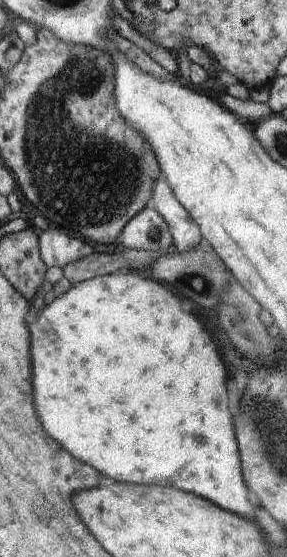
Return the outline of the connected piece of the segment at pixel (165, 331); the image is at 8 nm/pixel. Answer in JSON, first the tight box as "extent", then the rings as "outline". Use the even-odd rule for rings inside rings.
{"extent":[30,272,258,522],"outline":[[[142,272],[127,274],[110,273],[94,277],[75,284],[67,293],[57,296],[54,301],[40,312],[38,322],[30,328],[32,332],[32,386],[34,386],[34,400],[38,418],[44,430],[74,458],[94,466],[100,474],[110,476],[120,482],[136,482],[136,484],[160,484],[160,486],[174,486],[186,492],[194,492],[224,510],[258,522],[254,515],[254,507],[248,501],[248,490],[242,480],[240,456],[236,446],[234,422],[228,412],[228,392],[224,390],[224,374],[226,368],[218,356],[216,344],[210,334],[202,328],[202,324],[190,312],[184,312],[178,306],[178,298],[151,278],[145,277]],[[46,332],[54,332],[56,338],[50,340]]]}

